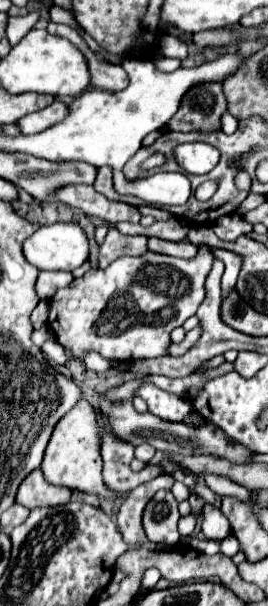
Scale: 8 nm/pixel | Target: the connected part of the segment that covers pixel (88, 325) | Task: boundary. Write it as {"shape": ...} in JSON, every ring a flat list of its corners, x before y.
{"shape":[[201,243,197,257,175,259,169,255,147,251,139,257,119,257,107,269,91,269,71,285,59,289,49,301,49,327,57,341,73,353,75,361,83,361,85,353,95,351,113,361,137,361,169,355,171,331,191,315,205,297,205,277,211,271,215,255,207,243]]}

